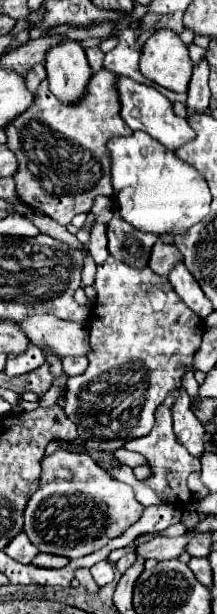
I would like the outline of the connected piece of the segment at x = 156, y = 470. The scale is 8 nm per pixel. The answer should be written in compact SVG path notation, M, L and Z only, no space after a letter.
M179 390L169 394L157 408L155 412L155 426L153 430L143 436L143 438L135 438L133 442L127 442L125 448L127 450L133 450L133 452L139 452L143 454L147 460L149 460L149 466L151 466L151 478L145 480L145 484L149 484L153 490L161 492L165 502L167 504L173 504L173 506L179 506L181 510L191 502L191 492L187 487L187 478L194 471L200 471L200 460L195 458L186 448L183 448L181 444L177 444L175 436L169 438L169 434L173 434L173 418L171 418L171 408L173 408L173 402L179 398Z

